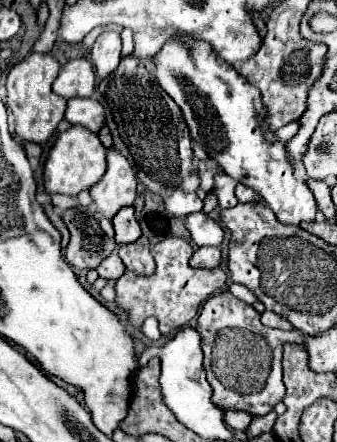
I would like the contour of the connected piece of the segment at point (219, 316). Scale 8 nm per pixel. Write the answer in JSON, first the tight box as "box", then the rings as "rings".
{"box":[195,292,305,416],"rings":[[[217,292],[203,304],[201,316],[195,326],[201,336],[201,348],[203,348],[205,360],[209,362],[205,370],[207,370],[209,384],[213,386],[213,402],[225,410],[241,410],[251,416],[265,416],[267,412],[273,410],[277,402],[283,400],[283,382],[281,382],[283,346],[287,342],[297,342],[299,336],[305,336],[303,332],[297,332],[297,330],[285,332],[285,330],[267,328],[261,324],[259,316],[261,314],[251,304],[235,298],[231,292]]]}

